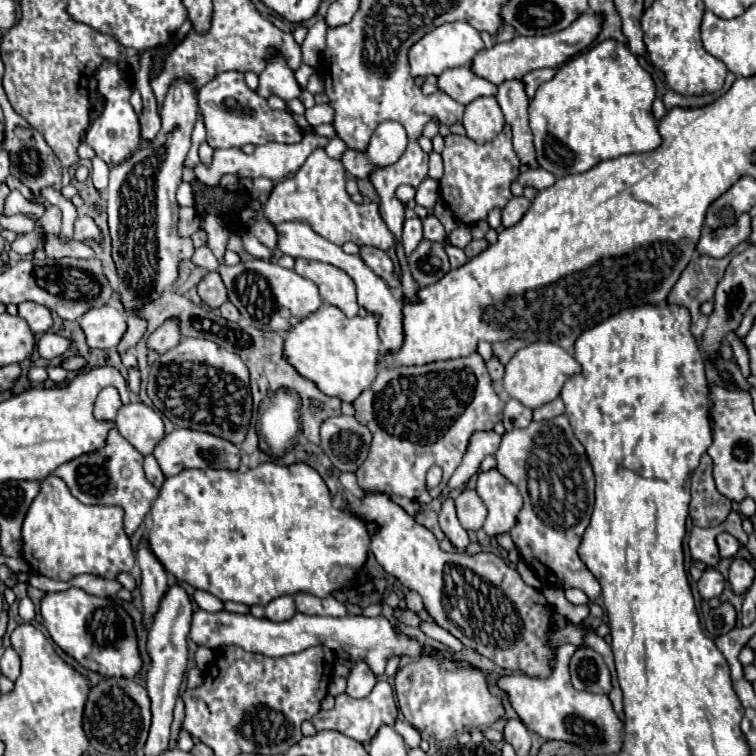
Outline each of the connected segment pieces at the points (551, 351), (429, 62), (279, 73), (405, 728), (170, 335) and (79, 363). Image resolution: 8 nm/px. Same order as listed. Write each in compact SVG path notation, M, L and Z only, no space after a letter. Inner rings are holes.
M534 342L520 348L504 366L504 390L528 408L540 408L560 396L564 382L580 372L580 364L564 348L552 342Z
M448 22L442 24L438 28L434 28L432 32L428 32L422 40L418 40L410 54L410 74L416 76L440 76L444 70L448 68L458 68L458 66L468 66L468 62L476 56L476 52L480 52L484 48L484 42L480 38L480 32L474 30L472 26L468 26L468 22Z
M276 54L276 56L270 58L268 66L260 74L260 82L258 82L256 92L262 98L268 98L270 94L276 94L276 96L280 96L282 100L288 102L288 100L300 96L300 86L294 78L294 72L288 70L284 58Z
M397 719L394 725L395 730L404 738L408 749L419 747L421 736L419 732L404 720Z
M168 318L150 338L148 338L148 348L164 354L166 350L174 348L180 342L180 322L178 318Z
M68 356L68 358L64 358L62 360L62 364L60 364L64 370L72 370L72 372L82 372L86 366L88 366L88 362L86 362L86 358L84 356Z

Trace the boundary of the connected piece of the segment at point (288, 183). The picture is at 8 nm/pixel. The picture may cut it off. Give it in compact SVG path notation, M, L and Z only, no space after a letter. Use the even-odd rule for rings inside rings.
M318 148L308 156L308 160L300 166L296 174L274 186L264 206L266 218L270 222L308 222L312 230L338 246L354 242L358 246L374 246L380 250L392 248L394 238L378 212L378 204L354 204L344 190L344 184L346 170L344 166L340 166L340 160L330 158L322 148Z

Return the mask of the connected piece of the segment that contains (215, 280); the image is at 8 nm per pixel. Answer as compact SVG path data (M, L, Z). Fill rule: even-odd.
M208 272L198 282L198 296L210 308L220 308L228 300L226 286L224 286L224 282L222 282L222 278L220 278L218 272Z

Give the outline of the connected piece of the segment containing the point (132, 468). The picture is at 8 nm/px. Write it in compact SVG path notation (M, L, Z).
M110 428L106 444L100 450L82 454L58 466L52 474L62 478L72 496L76 496L82 504L116 504L124 508L124 530L126 534L134 534L158 496L158 490L144 476L142 462L144 456L128 440L124 440L116 428Z

